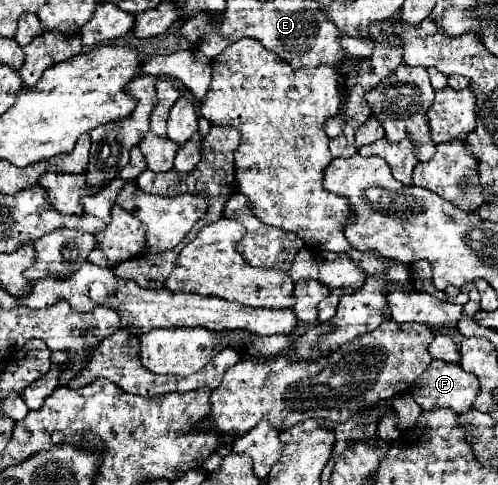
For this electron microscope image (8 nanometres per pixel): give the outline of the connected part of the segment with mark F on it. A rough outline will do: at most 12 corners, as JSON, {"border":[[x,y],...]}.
{"border":[[433,360],[411,388],[423,412],[473,406],[477,376]]}

